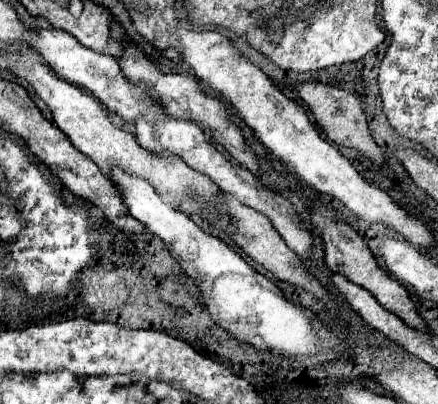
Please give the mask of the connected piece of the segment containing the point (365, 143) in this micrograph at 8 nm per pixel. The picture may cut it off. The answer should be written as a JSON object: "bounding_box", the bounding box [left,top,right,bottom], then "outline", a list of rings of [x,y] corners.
{"bounding_box":[295,82,385,164],"outline":[[[301,82],[301,84],[295,86],[295,90],[299,92],[301,100],[309,106],[309,110],[313,112],[317,124],[325,130],[329,140],[333,140],[339,146],[349,146],[349,148],[359,150],[361,154],[365,154],[375,164],[381,164],[385,160],[383,152],[379,150],[379,146],[371,138],[371,132],[369,132],[365,114],[361,110],[361,104],[353,94],[349,94],[341,88],[329,86],[329,84],[321,84],[321,82]]]}

